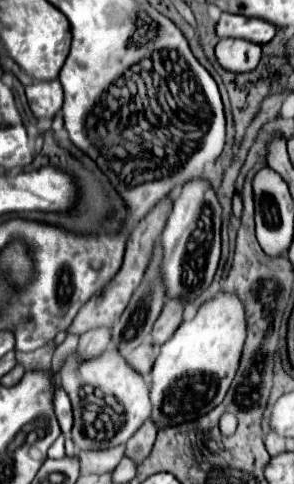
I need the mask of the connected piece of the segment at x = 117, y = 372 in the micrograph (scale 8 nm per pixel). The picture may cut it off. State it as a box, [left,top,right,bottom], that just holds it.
[59,347,151,449]

